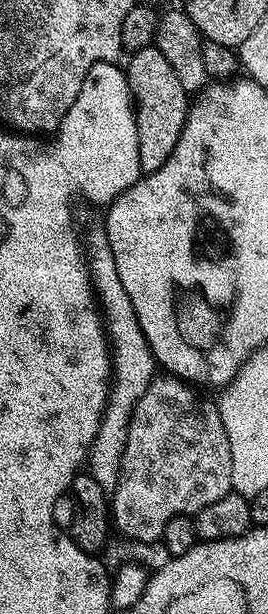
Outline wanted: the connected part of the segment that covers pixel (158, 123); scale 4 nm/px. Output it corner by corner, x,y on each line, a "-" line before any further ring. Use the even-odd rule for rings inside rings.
156,45
132,51
128,55
127,77
129,93
135,103
137,135
139,136
139,164
142,175
155,172
167,164
167,156
175,152
175,144
183,132
183,124
189,115
190,95
185,93
183,84
167,64
167,56
157,50

